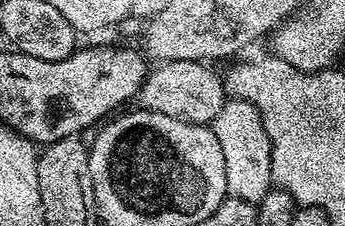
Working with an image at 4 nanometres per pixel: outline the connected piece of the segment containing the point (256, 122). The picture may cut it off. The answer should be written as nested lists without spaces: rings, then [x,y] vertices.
[[[229,98],[224,101],[217,118],[212,120],[211,127],[224,151],[227,195],[257,206],[273,184],[271,143],[260,112],[247,100]]]

